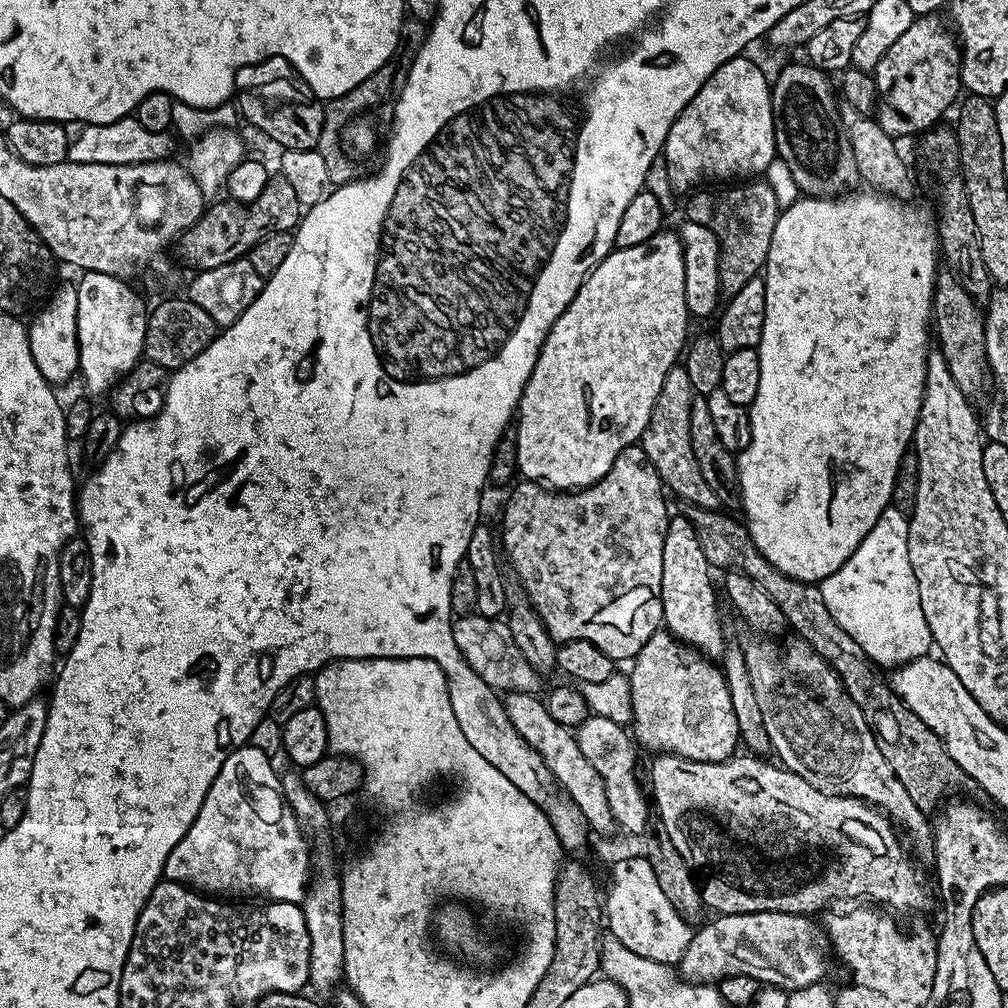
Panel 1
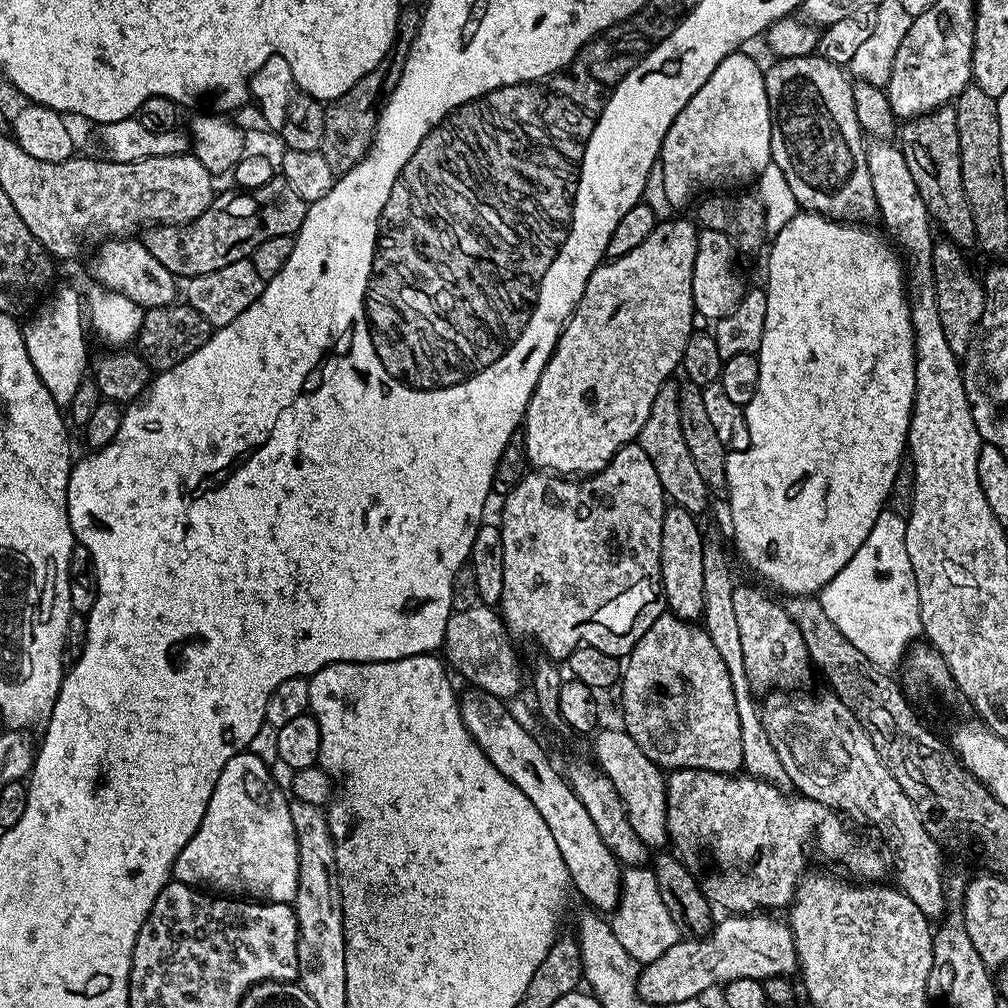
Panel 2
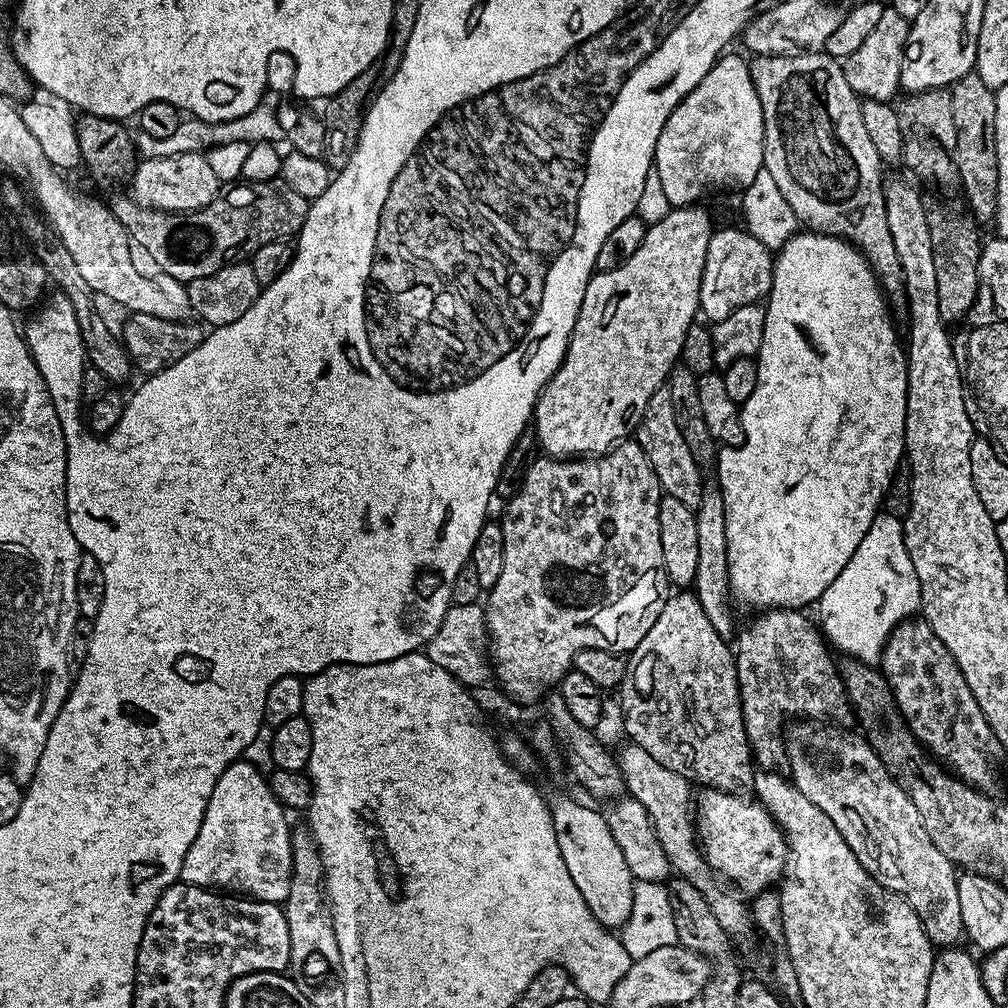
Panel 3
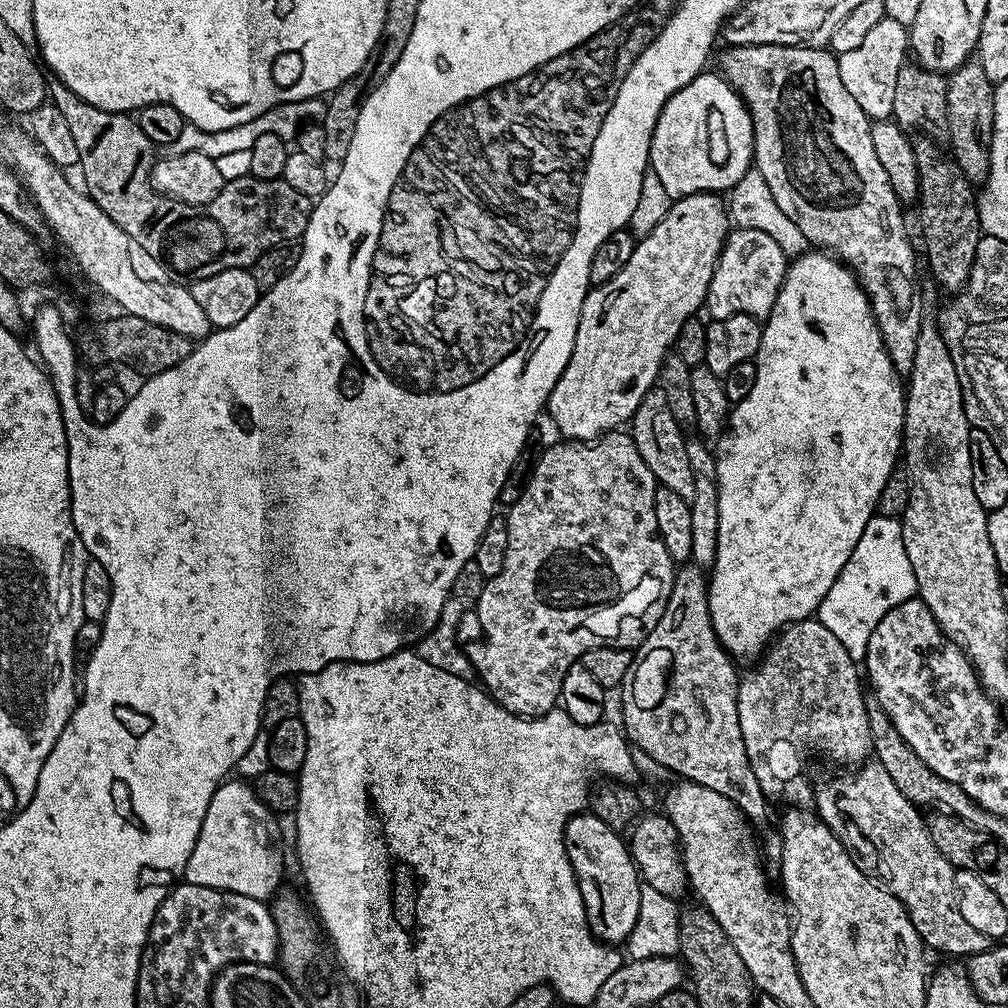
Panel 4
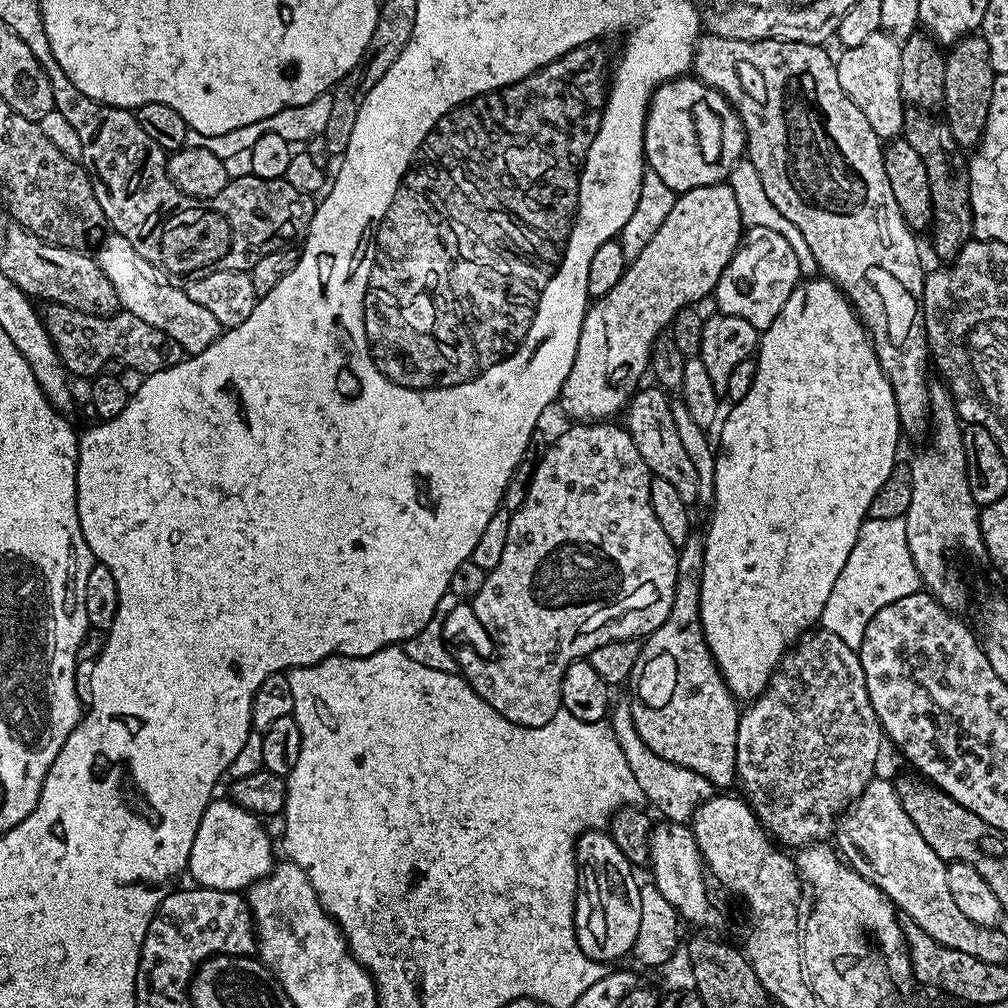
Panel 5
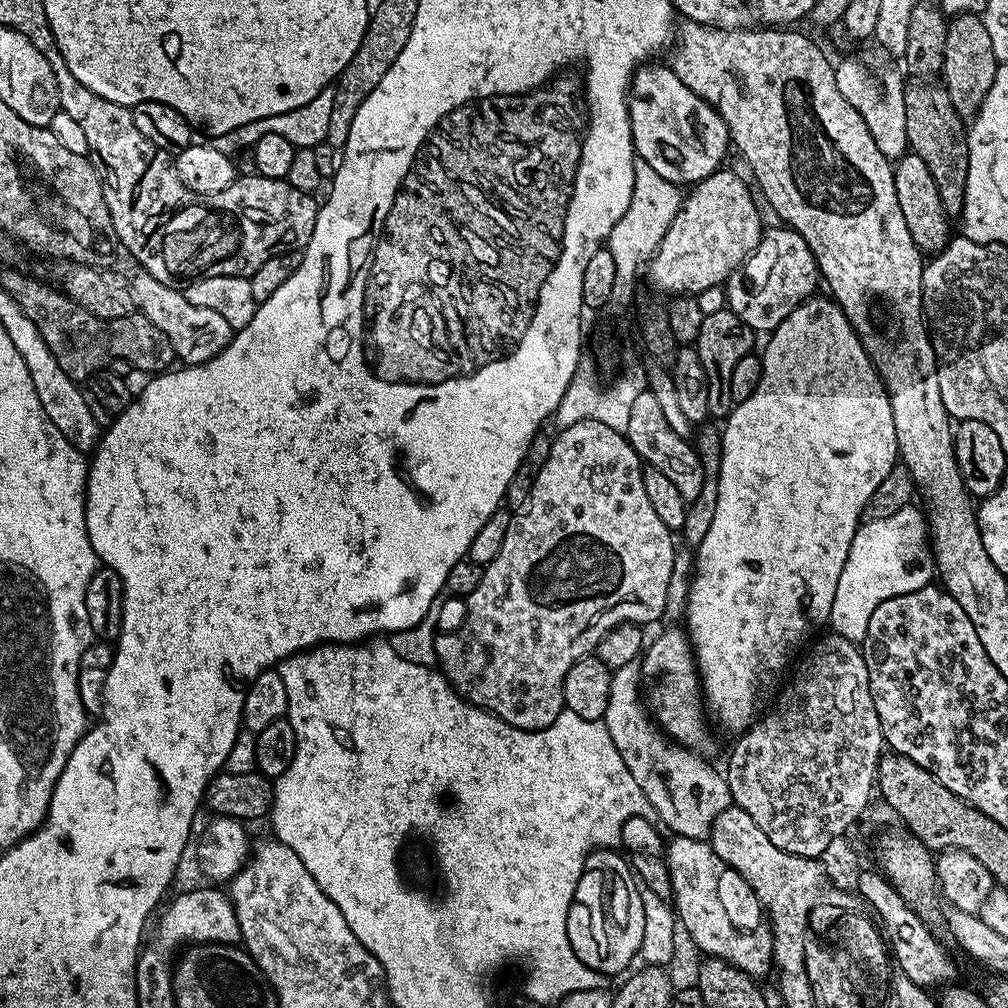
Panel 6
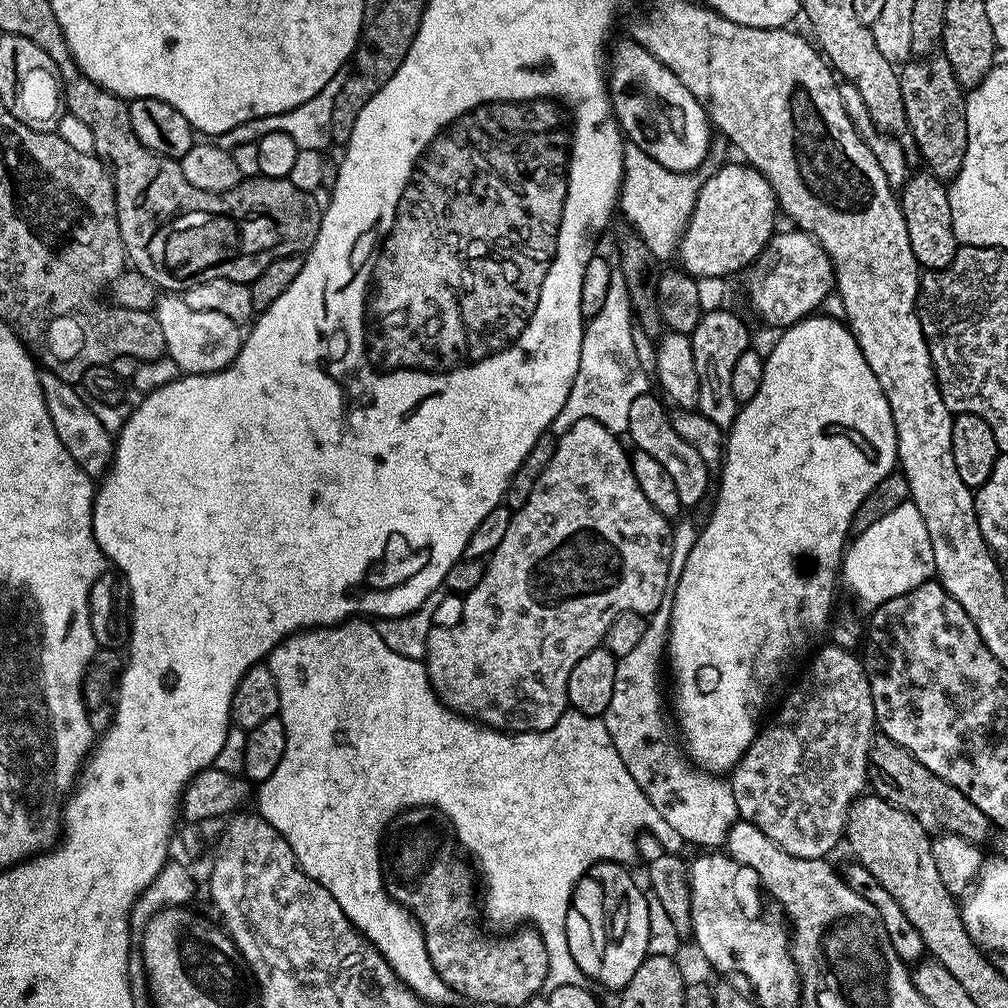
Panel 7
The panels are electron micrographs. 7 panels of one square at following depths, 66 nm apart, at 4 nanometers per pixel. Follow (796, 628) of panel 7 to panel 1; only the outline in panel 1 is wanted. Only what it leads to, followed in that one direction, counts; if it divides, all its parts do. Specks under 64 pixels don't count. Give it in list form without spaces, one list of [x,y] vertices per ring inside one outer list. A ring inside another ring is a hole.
[[[875,190],[860,191],[838,196],[804,196],[779,213],[770,240],[769,256],[762,271],[766,286],[766,318],[762,322],[758,349],[762,375],[758,382],[758,394],[754,394],[754,402],[748,408],[752,437],[750,446],[736,456],[740,473],[740,508],[744,512],[742,520],[758,554],[762,554],[770,566],[782,570],[782,574],[814,585],[830,578],[834,570],[848,561],[850,554],[858,550],[862,538],[874,530],[874,522],[878,522],[891,505],[894,478],[902,458],[910,451],[922,406],[930,351],[929,325],[933,323],[932,299],[936,293],[938,265],[942,260],[940,237],[931,207],[903,204],[900,201],[903,199]]]

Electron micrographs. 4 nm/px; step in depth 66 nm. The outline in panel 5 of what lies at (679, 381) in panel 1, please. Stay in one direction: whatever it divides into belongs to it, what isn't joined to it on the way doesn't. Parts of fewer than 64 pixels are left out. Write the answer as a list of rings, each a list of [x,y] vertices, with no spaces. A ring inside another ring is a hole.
[[[641,387],[628,401],[627,430],[634,438],[634,446],[638,446],[638,454],[642,454],[652,475],[666,478],[666,482],[677,488],[678,494],[682,494],[682,498],[689,506],[695,505],[698,500],[698,474],[694,470],[694,462],[690,462],[690,454],[686,454],[686,449],[682,446],[682,438],[678,438],[674,414],[670,414],[672,400],[663,388],[651,387]]]

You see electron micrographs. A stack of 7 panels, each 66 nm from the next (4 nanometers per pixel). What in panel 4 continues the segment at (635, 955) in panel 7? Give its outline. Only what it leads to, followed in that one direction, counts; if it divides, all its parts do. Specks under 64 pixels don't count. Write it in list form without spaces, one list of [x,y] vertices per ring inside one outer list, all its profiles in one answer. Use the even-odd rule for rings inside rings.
[[[585,810],[566,822],[564,845],[584,899],[588,928],[605,945],[623,945],[634,930],[634,922],[638,922],[638,902],[642,887],[625,837],[617,829],[606,826],[602,818]]]

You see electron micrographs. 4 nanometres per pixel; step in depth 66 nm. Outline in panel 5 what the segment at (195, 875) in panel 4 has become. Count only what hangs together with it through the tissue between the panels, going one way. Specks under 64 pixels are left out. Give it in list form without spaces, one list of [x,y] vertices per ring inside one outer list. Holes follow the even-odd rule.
[[[228,798],[220,799],[213,799],[202,814],[202,822],[198,822],[198,834],[194,834],[194,846],[190,846],[186,872],[196,879],[193,881],[199,887],[240,892],[272,871],[272,840],[259,815]]]

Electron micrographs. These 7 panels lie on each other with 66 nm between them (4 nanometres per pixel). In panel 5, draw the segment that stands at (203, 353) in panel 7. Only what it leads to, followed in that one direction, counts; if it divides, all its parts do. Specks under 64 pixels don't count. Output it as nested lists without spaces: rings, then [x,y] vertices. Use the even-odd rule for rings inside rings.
[[[108,234],[104,248],[95,249],[94,255],[102,274],[106,274],[114,286],[121,307],[129,315],[141,318],[147,325],[162,330],[169,340],[178,342],[187,355],[201,353],[220,337],[222,329],[218,318],[194,302],[179,283],[173,282],[153,264],[146,262],[146,258],[142,258],[142,254],[138,254],[138,250],[126,242],[126,238]]]

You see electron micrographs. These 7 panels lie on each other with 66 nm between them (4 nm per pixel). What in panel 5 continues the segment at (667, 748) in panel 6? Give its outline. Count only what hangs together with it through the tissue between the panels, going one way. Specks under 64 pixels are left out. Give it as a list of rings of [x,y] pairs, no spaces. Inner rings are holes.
[[[623,702],[617,707],[615,705],[611,709],[608,723],[614,730],[618,746],[621,747],[622,754],[625,755],[626,762],[629,763],[630,770],[637,779],[638,786],[642,789],[645,801],[649,805],[654,804],[663,819],[687,823],[698,805],[704,804],[716,794],[716,787],[704,775],[698,775],[692,769],[658,756],[652,748],[648,748],[644,744],[644,740],[640,738],[636,726],[634,726],[629,703]]]

